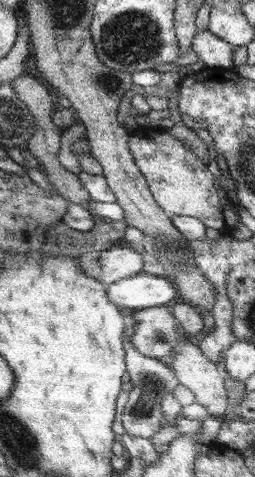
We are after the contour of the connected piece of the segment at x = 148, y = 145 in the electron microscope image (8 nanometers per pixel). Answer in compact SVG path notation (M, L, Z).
M159 126L139 127L131 133L130 150L137 166L149 182L157 203L171 216L187 215L205 222L207 227L222 231L225 236L233 235L239 225L237 203L227 197L217 183L209 167L187 148L184 141L170 135Z

